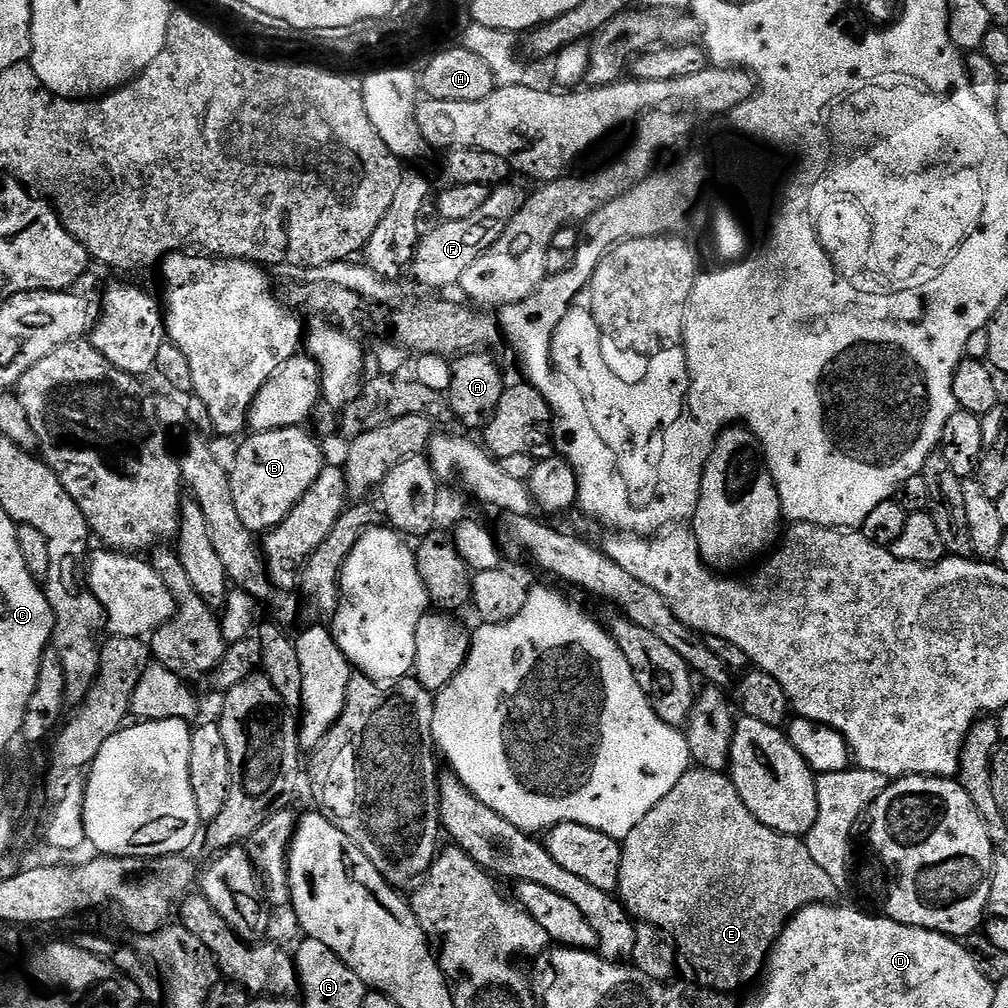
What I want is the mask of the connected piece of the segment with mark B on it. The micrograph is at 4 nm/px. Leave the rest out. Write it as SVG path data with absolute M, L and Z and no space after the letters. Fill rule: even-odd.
M307 427L283 428L269 432L253 432L248 441L236 452L236 461L230 464L230 490L234 494L234 506L238 510L238 518L242 518L246 530L254 534L267 534L279 526L294 510L294 506L314 486L318 474L326 466L326 460L320 453L320 444L308 433Z

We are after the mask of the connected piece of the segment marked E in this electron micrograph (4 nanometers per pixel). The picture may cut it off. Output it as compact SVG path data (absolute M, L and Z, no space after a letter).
M699 766L689 767L688 773L678 778L678 786L674 786L674 790L670 790L670 794L666 794L666 798L662 798L662 802L658 802L658 806L654 806L654 810L650 810L650 814L646 814L646 818L642 818L638 826L634 826L634 830L630 830L630 834L622 841L622 847L622 874L618 896L624 907L637 921L652 924L667 933L675 947L679 971L685 972L688 975L685 977L709 990L719 990L723 984L729 984L733 990L739 990L743 984L748 984L751 980L759 981L765 971L772 945L780 937L789 920L811 904L826 904L835 901L838 896L834 878L830 878L830 874L826 874L826 870L822 870L822 866L814 862L807 843L801 837L787 836L758 822L758 818L754 818L754 814L746 810L746 802L742 802L738 790L732 784L731 775L711 772Z

